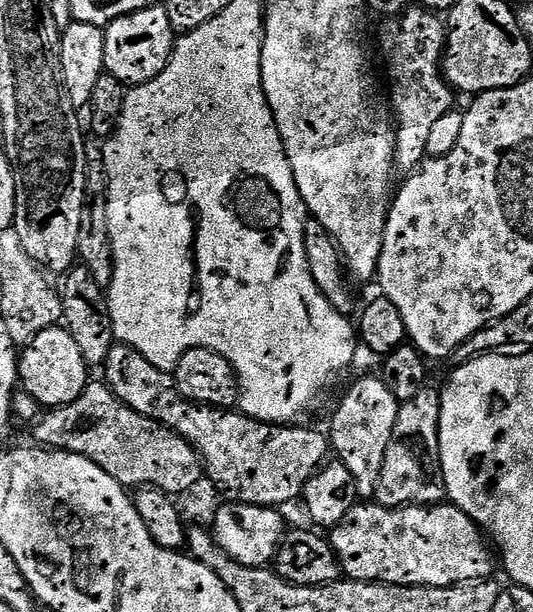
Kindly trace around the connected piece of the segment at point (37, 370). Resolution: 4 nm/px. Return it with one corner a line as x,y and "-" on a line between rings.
62,326
47,328
31,339
22,349
19,361
18,383
22,391
28,392
44,409
60,408
80,396
89,383
89,366
77,350
77,342

